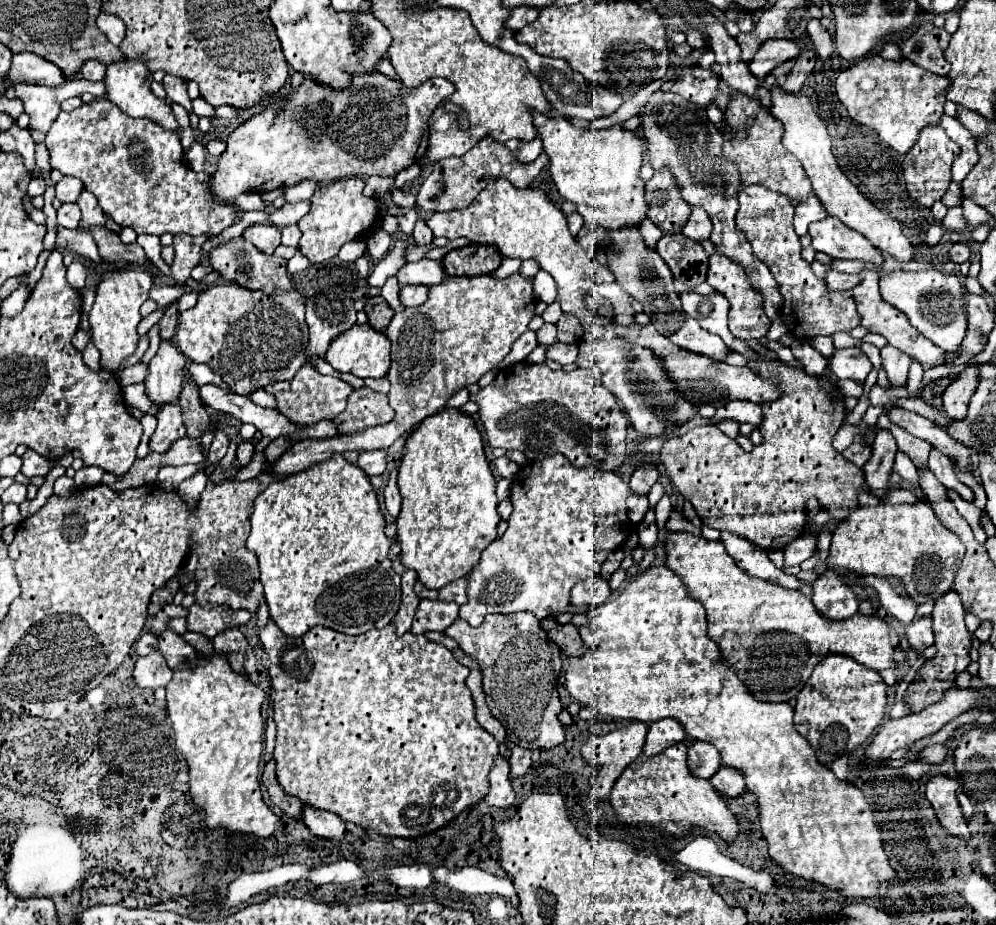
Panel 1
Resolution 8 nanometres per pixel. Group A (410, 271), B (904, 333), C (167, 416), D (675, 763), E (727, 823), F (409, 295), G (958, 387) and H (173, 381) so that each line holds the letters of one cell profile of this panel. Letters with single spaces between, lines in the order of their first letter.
A
B
C
D E
F
G
H

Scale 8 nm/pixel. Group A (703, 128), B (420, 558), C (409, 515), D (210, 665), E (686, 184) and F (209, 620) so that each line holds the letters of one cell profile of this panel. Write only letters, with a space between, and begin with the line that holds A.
A E
B C
D
F

